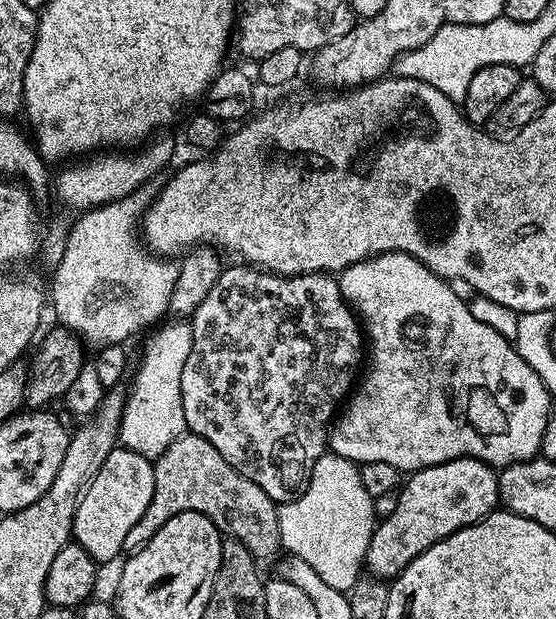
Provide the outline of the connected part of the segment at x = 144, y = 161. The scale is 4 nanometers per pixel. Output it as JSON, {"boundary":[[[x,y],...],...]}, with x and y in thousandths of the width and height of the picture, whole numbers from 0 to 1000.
{"boundary":[[[286,216],[270,233],[254,239],[246,247],[180,247],[160,257],[147,257],[117,268],[103,289],[97,289],[97,305],[106,321],[135,342],[146,344],[156,338],[171,338],[194,326],[216,325],[227,315],[237,313],[273,288],[291,270],[299,268],[313,247],[313,228]]]}

